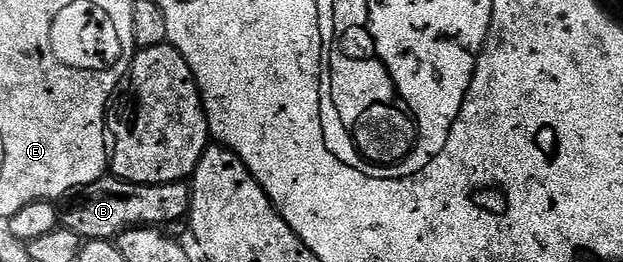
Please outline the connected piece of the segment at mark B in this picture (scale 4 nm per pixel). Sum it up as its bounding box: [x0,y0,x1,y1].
[60,175,191,242]

